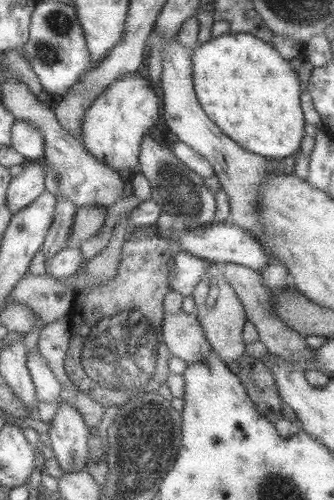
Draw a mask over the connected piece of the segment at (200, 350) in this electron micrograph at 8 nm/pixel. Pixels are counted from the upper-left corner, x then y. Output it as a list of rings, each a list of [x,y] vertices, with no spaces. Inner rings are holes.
[[[195,312],[167,313],[163,328],[165,344],[170,352],[187,365],[202,362],[215,352]]]

